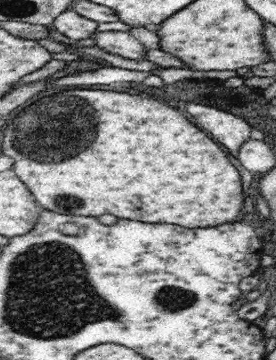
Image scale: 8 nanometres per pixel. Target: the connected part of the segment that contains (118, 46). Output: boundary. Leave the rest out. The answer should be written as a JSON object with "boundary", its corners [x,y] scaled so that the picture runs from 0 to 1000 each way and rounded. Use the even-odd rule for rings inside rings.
{"boundary":[[[431,78],[413,86],[348,89],[341,119],[355,131],[457,164],[522,167],[536,142],[478,100],[471,86],[438,86]]]}

